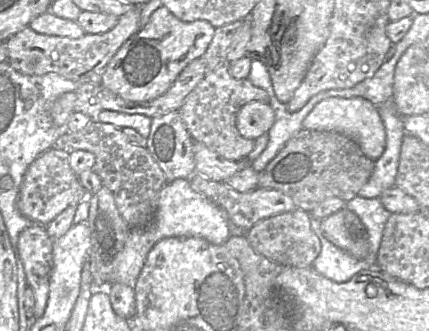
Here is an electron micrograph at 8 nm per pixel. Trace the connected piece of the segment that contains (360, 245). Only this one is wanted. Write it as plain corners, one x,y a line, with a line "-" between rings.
343,208
321,220
320,229
326,239
354,258
365,260
368,257
368,233
354,212

